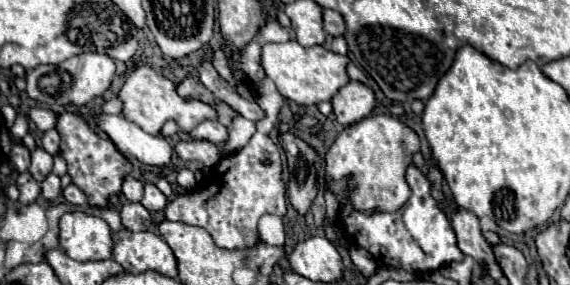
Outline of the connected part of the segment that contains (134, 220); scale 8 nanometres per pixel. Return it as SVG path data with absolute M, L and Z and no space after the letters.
M125 203L119 213L123 227L129 231L147 231L153 225L151 213L141 203Z

